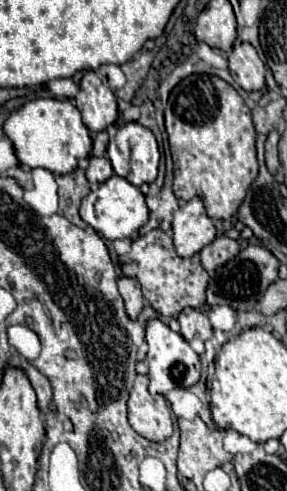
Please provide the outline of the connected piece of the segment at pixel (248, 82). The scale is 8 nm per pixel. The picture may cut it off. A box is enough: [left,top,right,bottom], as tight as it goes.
[229,43,265,91]

